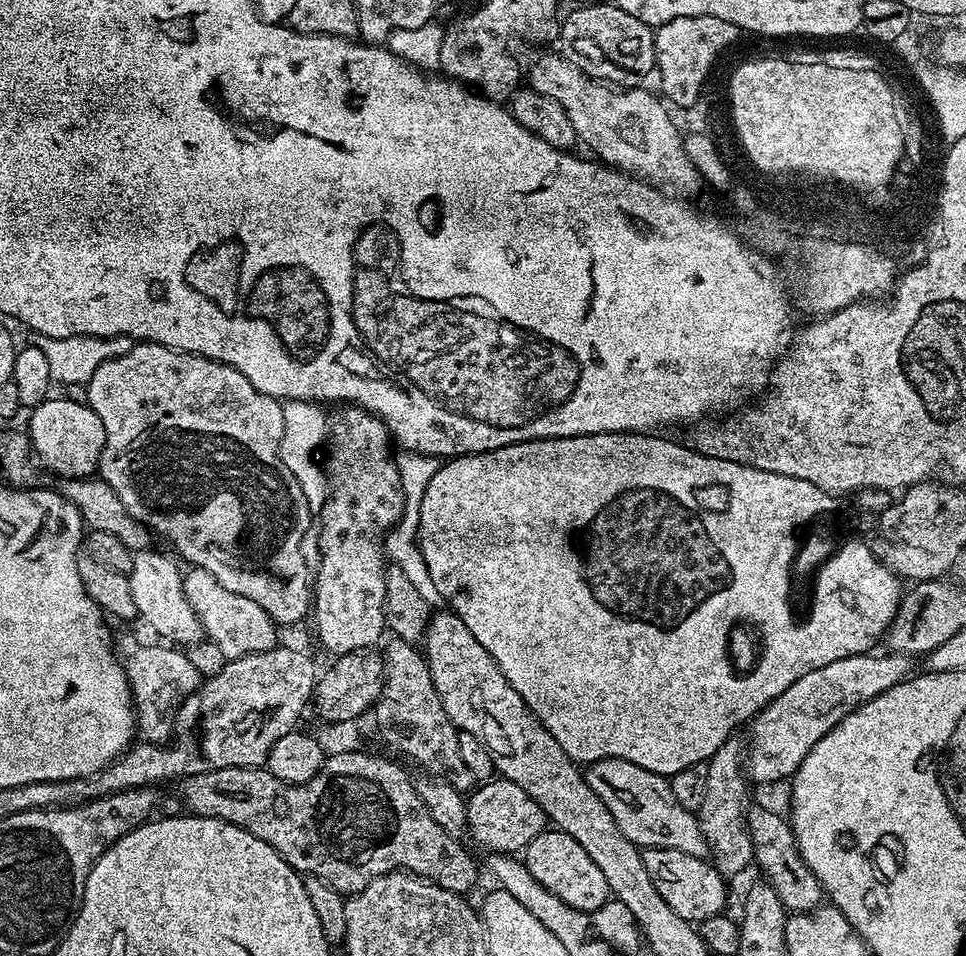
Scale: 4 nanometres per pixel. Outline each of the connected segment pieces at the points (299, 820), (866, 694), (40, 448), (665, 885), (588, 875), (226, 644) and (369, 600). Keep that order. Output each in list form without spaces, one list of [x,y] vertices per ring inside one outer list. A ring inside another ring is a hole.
[[[359,750],[329,755],[325,759],[324,765],[318,770],[318,774],[314,778],[310,778],[310,782],[305,784],[282,782],[278,778],[274,778],[274,774],[270,774],[267,767],[264,766],[259,768],[223,768],[222,770],[210,770],[206,774],[185,776],[183,780],[179,781],[178,795],[183,807],[191,815],[214,818],[222,822],[236,824],[239,828],[245,828],[247,832],[254,834],[254,838],[262,838],[262,842],[266,842],[266,846],[274,849],[295,872],[307,874],[314,878],[322,878],[322,882],[326,882],[326,886],[334,886],[334,890],[338,890],[342,894],[361,892],[363,888],[370,886],[370,882],[374,882],[374,878],[385,876],[391,872],[403,871],[411,872],[414,876],[421,876],[424,880],[431,880],[432,883],[442,886],[442,890],[468,894],[468,891],[476,884],[475,858],[460,845],[461,841],[457,837],[446,834],[446,830],[442,830],[442,826],[438,826],[438,822],[434,822],[434,818],[430,818],[430,810],[426,810],[426,806],[416,789],[413,777],[408,777],[408,772],[403,768],[403,766],[405,767],[403,763],[400,763],[401,765],[395,764],[394,761],[387,760],[384,756],[371,756],[366,751]]]
[[[901,652],[876,655],[838,658],[838,662],[830,662],[830,666],[810,670],[810,674],[798,678],[790,690],[782,690],[774,702],[757,714],[750,724],[752,733],[746,736],[746,775],[753,785],[776,784],[795,776],[806,754],[810,754],[842,718],[913,675],[913,657],[903,656]]]
[[[35,346],[21,347],[17,351],[11,380],[14,386],[18,386],[21,405],[25,409],[35,408],[26,430],[39,463],[65,479],[87,479],[95,475],[100,465],[101,450],[105,446],[105,426],[98,414],[87,404],[76,404],[65,396],[43,402],[48,396],[48,387],[53,387],[54,381],[46,358]]]
[[[665,848],[643,849],[644,861],[646,862],[646,874],[650,874],[650,882],[658,894],[678,918],[686,918],[693,922],[703,922],[721,915],[729,903],[729,885],[725,877],[705,857],[686,854],[682,850],[666,850]]]
[[[559,830],[540,832],[538,838],[528,843],[522,853],[522,859],[526,870],[534,874],[539,884],[546,886],[550,894],[562,898],[562,902],[566,902],[566,906],[574,910],[593,912],[610,898],[608,883],[602,875],[602,870],[598,870],[596,863],[590,859],[590,854],[586,854],[586,850],[582,850],[582,846],[578,846],[578,842],[570,838],[570,834]]]
[[[189,567],[183,573],[186,598],[194,606],[194,614],[198,614],[198,622],[202,622],[204,634],[222,650],[227,661],[237,660],[246,654],[258,654],[277,647],[276,632],[278,625],[258,606],[258,602],[236,594],[234,590],[226,590],[210,570]]]
[[[340,406],[336,413],[329,415],[328,433],[326,435],[326,449],[328,448],[328,464],[326,460],[326,472],[328,475],[330,491],[327,495],[327,500],[324,503],[324,509],[318,514],[320,519],[320,540],[318,539],[318,547],[320,554],[320,565],[314,571],[314,599],[310,609],[311,615],[316,615],[316,634],[320,638],[321,644],[325,650],[332,652],[333,657],[350,656],[353,654],[363,653],[365,650],[372,650],[381,643],[380,635],[385,635],[386,629],[384,626],[384,599],[386,598],[386,553],[384,551],[384,538],[401,523],[404,516],[404,487],[400,481],[402,471],[401,465],[396,464],[396,456],[392,453],[394,449],[394,440],[390,435],[383,419],[375,416],[372,412],[367,412],[366,409],[359,406]]]

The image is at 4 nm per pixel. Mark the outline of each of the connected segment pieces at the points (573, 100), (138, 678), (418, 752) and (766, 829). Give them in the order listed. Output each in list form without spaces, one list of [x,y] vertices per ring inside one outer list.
[[[559,51],[544,52],[532,60],[532,65],[526,68],[526,80],[530,87],[538,94],[546,94],[554,98],[562,110],[566,110],[570,122],[576,131],[576,139],[581,145],[589,148],[591,155],[597,161],[603,162],[609,168],[619,168],[622,172],[629,172],[632,176],[639,176],[641,180],[656,185],[665,193],[676,198],[693,198],[700,192],[702,179],[690,158],[683,149],[684,136],[676,129],[672,121],[669,105],[659,95],[647,92],[647,87],[633,86],[622,88],[608,82],[595,84],[593,77],[582,70],[581,65],[573,64],[571,59],[561,56]]]
[[[132,636],[115,637],[114,647],[132,691],[136,709],[136,731],[147,743],[165,745],[171,741],[176,727],[176,710],[184,697],[196,692],[202,683],[187,651],[164,642],[139,644]]]
[[[392,638],[389,641],[382,648],[384,685],[374,705],[375,727],[380,727],[381,738],[394,751],[401,752],[405,761],[421,764],[433,780],[441,780],[467,793],[474,781],[458,750],[460,732],[450,722],[446,710],[442,710],[442,698],[438,698],[438,690],[434,690],[434,678],[430,678],[423,651],[405,640]]]
[[[752,806],[748,810],[748,833],[752,839],[752,855],[755,867],[758,866],[764,871],[763,879],[773,888],[787,911],[795,914],[797,912],[812,912],[815,908],[821,907],[822,901],[825,899],[824,888],[818,882],[818,878],[814,878],[814,870],[810,870],[810,866],[806,866],[806,862],[798,850],[798,842],[792,833],[791,823],[785,817],[783,820],[778,813],[771,812],[768,808]]]

